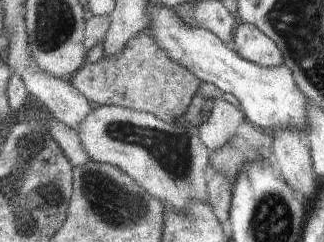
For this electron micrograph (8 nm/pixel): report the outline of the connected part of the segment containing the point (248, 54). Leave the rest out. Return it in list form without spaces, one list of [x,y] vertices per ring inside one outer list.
[[[238,22],[234,30],[232,48],[245,60],[261,66],[275,68],[282,66],[284,62],[281,48],[251,23]]]

